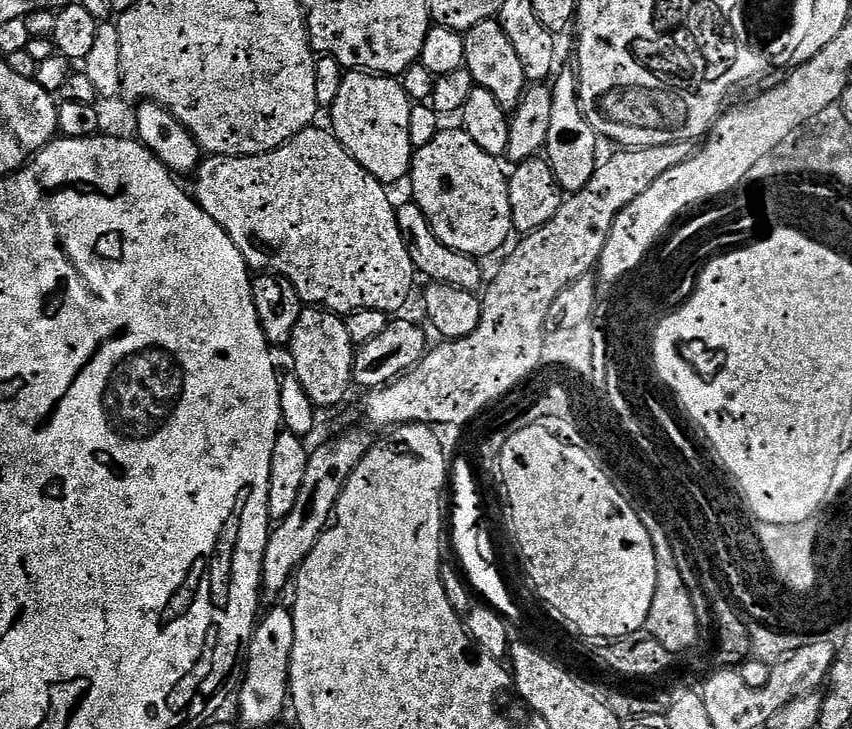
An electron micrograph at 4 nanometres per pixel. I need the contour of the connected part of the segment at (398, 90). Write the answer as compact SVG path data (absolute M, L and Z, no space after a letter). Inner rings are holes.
M367 70L349 71L330 109L330 128L336 139L371 176L385 186L393 186L403 176L405 179L412 170L414 149L410 142L410 110L413 101L408 100L400 82L391 76Z

